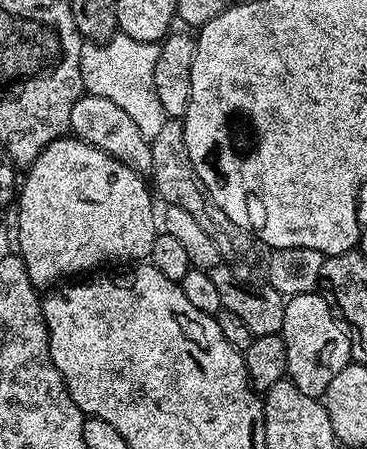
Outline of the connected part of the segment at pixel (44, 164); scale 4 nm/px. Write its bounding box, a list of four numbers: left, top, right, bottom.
[16,136,158,288]

